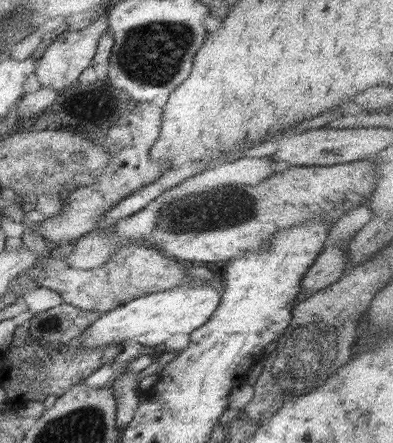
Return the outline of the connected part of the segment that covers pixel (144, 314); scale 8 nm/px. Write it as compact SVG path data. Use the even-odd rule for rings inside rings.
M188 284L176 286L165 292L138 297L122 304L111 311L102 313L94 320L80 337L80 343L88 349L104 347L112 343L124 343L134 339L141 346L150 348L164 344L173 334L192 334L197 328L208 322L214 310L220 304L218 289L210 285L190 287Z

